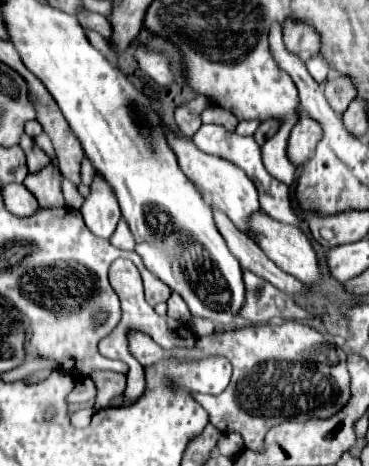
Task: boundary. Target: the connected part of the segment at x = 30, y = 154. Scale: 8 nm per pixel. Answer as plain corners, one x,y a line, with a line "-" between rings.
23,135
23,139
21,139
21,149
25,151
25,155
27,155
27,167
29,167
29,173
37,173
37,171
41,171
43,167
47,167
49,163
51,163
51,159
31,141
31,137
27,137
27,135

